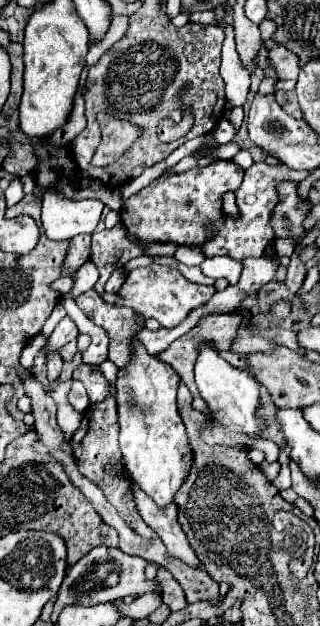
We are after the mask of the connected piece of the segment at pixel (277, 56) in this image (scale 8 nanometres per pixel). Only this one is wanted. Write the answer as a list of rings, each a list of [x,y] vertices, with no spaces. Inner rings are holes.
[[[282,44],[270,48],[270,60],[276,66],[280,80],[296,78],[300,72],[300,60],[296,60],[296,54],[288,52],[288,48],[284,48]]]

